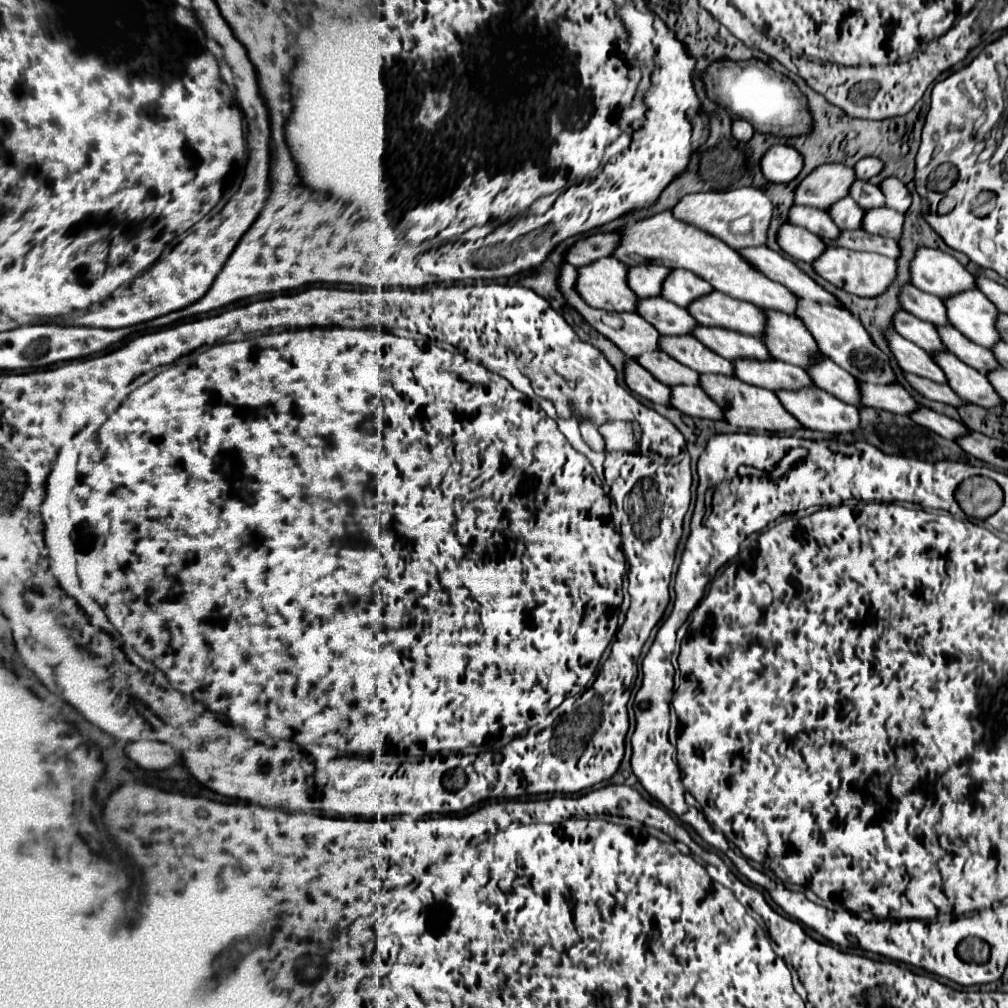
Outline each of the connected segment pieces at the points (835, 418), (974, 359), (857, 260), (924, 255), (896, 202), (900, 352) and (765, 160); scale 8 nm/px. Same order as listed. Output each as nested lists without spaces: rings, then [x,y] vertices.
[[[778,389],[778,401],[808,429],[822,433],[850,433],[858,427],[860,417],[854,405],[844,405],[844,401],[832,397],[822,389]]]
[[[936,325],[936,331],[940,333],[940,339],[944,341],[944,347],[952,355],[956,355],[960,361],[974,367],[976,371],[986,373],[986,371],[992,371],[992,369],[1000,367],[990,349],[984,349],[984,347],[972,343],[968,337],[964,337],[952,325]]]
[[[826,247],[824,253],[812,263],[812,267],[822,279],[832,283],[834,287],[844,289],[858,297],[876,297],[876,295],[884,293],[884,289],[896,277],[894,259],[876,255],[876,253],[860,253],[860,251],[852,251],[852,249],[844,249],[844,247]]]
[[[920,247],[910,265],[912,283],[940,299],[952,297],[964,289],[974,289],[974,275],[966,271],[952,255],[938,249]]]
[[[888,177],[880,183],[880,189],[884,189],[884,197],[886,197],[886,207],[896,209],[898,213],[906,213],[906,209],[912,203],[912,197],[908,193],[908,189],[904,187],[904,183],[896,177]]]
[[[886,329],[884,337],[888,341],[888,347],[896,359],[896,363],[900,365],[902,371],[932,379],[936,383],[946,383],[944,373],[938,369],[938,365],[932,361],[932,357],[920,349],[918,345],[906,341],[902,335],[898,335],[894,329]]]
[[[772,145],[760,159],[760,171],[770,183],[788,183],[798,177],[802,169],[802,155],[788,145]]]

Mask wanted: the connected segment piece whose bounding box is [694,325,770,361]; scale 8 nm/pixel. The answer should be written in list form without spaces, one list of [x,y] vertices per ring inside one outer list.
[[[696,325],[694,337],[728,361],[738,357],[754,357],[754,359],[770,357],[768,349],[762,345],[758,337],[748,337],[746,333],[732,333],[732,329],[712,329],[704,325]]]

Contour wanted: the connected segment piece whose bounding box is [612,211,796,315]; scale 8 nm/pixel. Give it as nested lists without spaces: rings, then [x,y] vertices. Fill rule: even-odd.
[[[662,211],[652,217],[640,219],[636,223],[628,223],[620,227],[618,233],[620,233],[620,245],[616,247],[616,253],[612,253],[612,257],[616,257],[618,261],[624,261],[624,265],[628,267],[648,265],[648,263],[664,265],[670,269],[682,267],[696,273],[704,281],[708,281],[720,293],[726,293],[742,301],[748,301],[748,293],[752,293],[750,303],[754,303],[756,307],[778,309],[794,315],[796,297],[792,297],[792,293],[784,285],[752,269],[752,265],[744,261],[734,249],[724,245],[724,241],[716,241],[716,237],[712,237],[710,233],[704,233],[684,221],[674,219],[670,211]]]

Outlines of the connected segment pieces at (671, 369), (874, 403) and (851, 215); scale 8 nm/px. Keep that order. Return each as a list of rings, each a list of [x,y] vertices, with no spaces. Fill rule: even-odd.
[[[644,353],[644,357],[636,359],[644,369],[648,369],[660,383],[664,385],[696,385],[698,373],[678,363],[666,353]]]
[[[860,381],[860,389],[864,389],[864,407],[876,407],[900,415],[908,415],[916,411],[920,405],[910,397],[910,393],[896,385],[868,385]]]
[[[844,197],[844,201],[836,201],[836,205],[828,209],[828,213],[840,229],[860,229],[864,217],[864,209],[860,209],[850,197]]]

